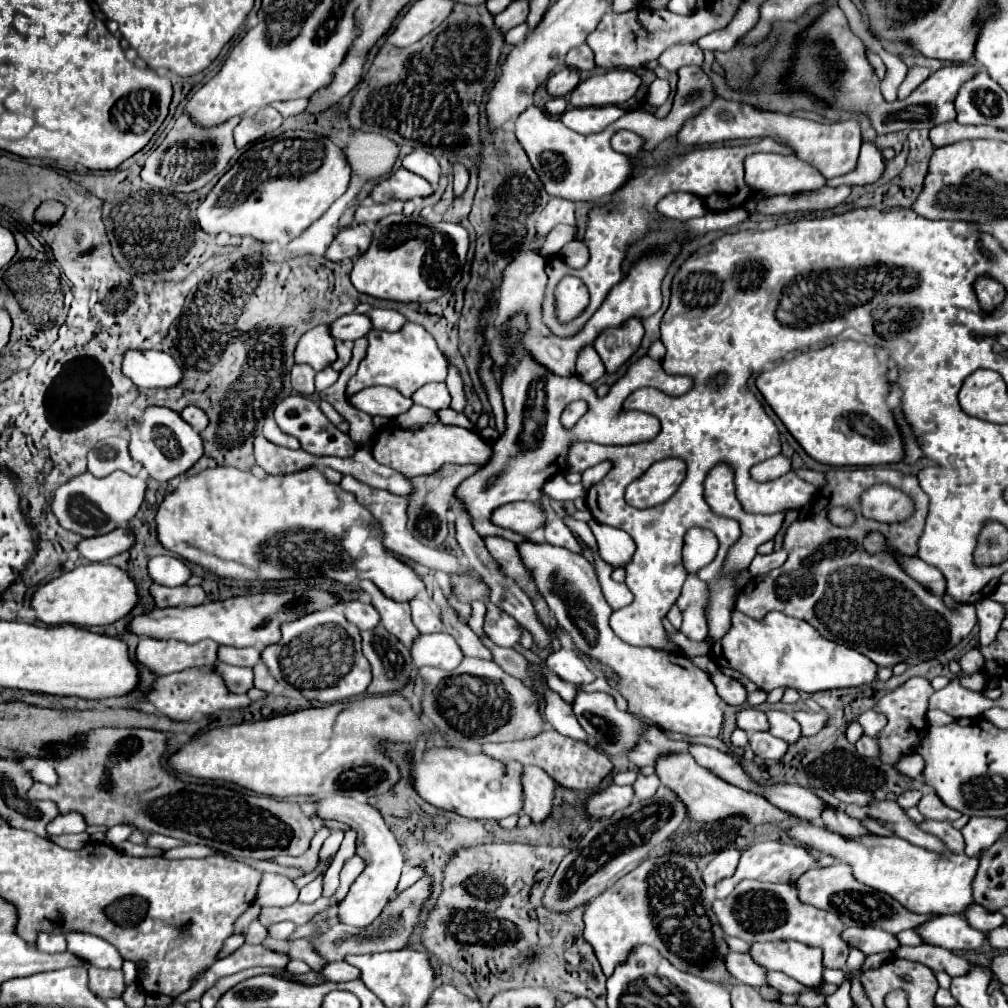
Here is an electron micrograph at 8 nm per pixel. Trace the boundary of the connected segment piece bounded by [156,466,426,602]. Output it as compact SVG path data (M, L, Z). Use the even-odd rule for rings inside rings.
M220 466L218 468L208 468L208 470L204 470L204 472L188 478L186 482L182 482L172 494L168 494L164 498L164 502L158 508L156 524L158 524L158 540L162 542L164 548L172 550L174 554L178 554L178 556L182 556L182 558L186 558L186 560L190 560L194 564L200 564L200 566L202 566L202 552L204 552L204 554L208 554L208 558L212 556L212 568L208 568L208 570L212 570L214 574L224 576L224 578L240 578L240 580L256 580L256 578L258 580L282 580L282 578L298 578L298 576L300 578L326 576L326 578L332 578L332 580L338 580L338 582L346 584L346 568L352 568L354 570L354 578L372 580L392 600L410 602L416 596L424 596L424 592L426 592L426 586L424 586L422 578L416 576L410 566L406 566L404 562L400 562L398 558L394 558L392 554L388 554L384 550L382 536L372 530L372 528L376 528L376 524L362 520L362 506L356 502L356 498L350 492L344 492L338 484L328 484L318 468L308 468L308 470L302 470L302 472L296 472L296 474L288 474L288 476L268 476L266 480L260 480L254 474L242 472L238 468L220 468ZM186 546L194 546L200 552L186 552Z

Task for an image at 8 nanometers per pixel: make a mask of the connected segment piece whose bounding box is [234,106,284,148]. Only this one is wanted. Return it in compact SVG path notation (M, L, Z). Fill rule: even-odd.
M266 106L250 116L244 116L242 122L234 128L234 140L236 140L236 146L242 148L246 146L248 142L252 140L258 140L262 138L264 134L270 134L274 132L276 128L280 128L282 124L282 116L280 112L276 112L272 106Z

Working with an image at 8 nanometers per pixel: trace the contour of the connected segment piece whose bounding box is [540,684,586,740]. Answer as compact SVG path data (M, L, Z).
M540 684L540 692L544 692L544 696L548 700L544 716L550 722L550 726L568 738L586 740L586 732L582 732L582 728L572 712L572 706L568 702L564 702L556 692L552 692L550 688L546 688L542 684Z

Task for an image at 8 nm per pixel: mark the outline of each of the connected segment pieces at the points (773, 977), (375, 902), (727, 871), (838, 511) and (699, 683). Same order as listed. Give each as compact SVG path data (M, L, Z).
M768 970L768 986L776 988L782 994L802 994L806 990L806 986L802 986L800 982L792 980L780 972L772 972L772 970Z
M330 794L330 796L324 796L324 798L317 798L314 802L314 808L316 808L318 818L344 822L358 834L356 854L360 858L364 858L366 868L352 882L348 894L338 902L338 918L340 918L342 924L348 924L348 926L354 926L354 928L366 928L368 924L372 924L380 916L380 912L384 910L386 902L390 900L390 896L394 894L394 890L398 886L400 872L402 872L402 866L404 866L404 854L400 850L400 844L396 842L394 834L388 830L380 812L376 812L376 808L372 808L367 800Z
M728 848L728 850L722 850L714 856L714 860L706 866L702 878L708 886L714 886L718 880L722 878L728 878L732 876L732 872L736 870L736 864L738 864L738 858L740 858L740 852L736 848Z
M844 507L832 508L829 512L829 518L833 524L838 526L849 526L855 520L854 513Z
M518 544L524 566L534 574L538 592L548 602L550 612L558 620L560 628L572 636L576 650L606 668L616 672L616 680L608 680L608 686L622 694L628 702L628 712L644 716L658 726L680 732L686 736L712 736L718 738L722 732L722 710L720 696L708 674L692 666L678 652L664 652L660 648L638 648L624 644L610 628L608 620L612 606L606 602L594 566L570 550L556 548L552 544Z

